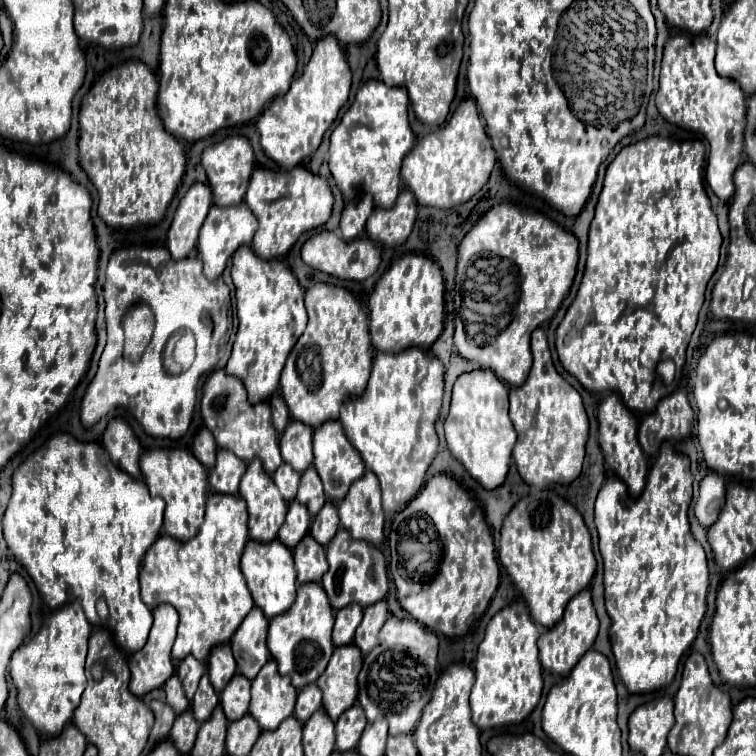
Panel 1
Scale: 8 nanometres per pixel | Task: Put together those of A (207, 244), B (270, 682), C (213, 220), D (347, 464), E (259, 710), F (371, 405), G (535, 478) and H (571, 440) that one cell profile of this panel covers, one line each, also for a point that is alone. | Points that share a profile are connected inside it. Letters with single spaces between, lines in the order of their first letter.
A C
B E
D
F
G H

